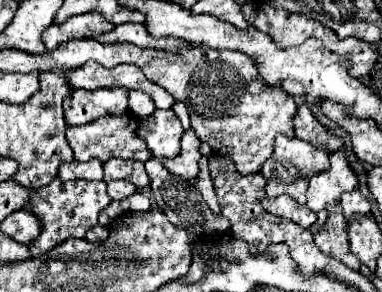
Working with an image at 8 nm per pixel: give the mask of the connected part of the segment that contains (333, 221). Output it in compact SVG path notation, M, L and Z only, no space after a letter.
M339 204L327 206L327 222L315 234L315 244L319 246L321 252L325 252L331 258L343 262L351 270L359 270L361 262L349 250L349 242L347 242L347 220L343 218L343 212L341 212Z

